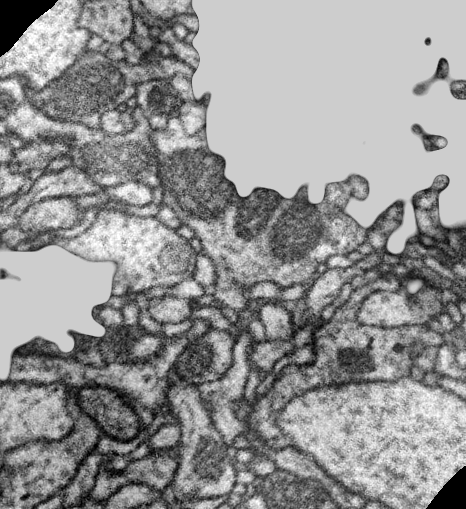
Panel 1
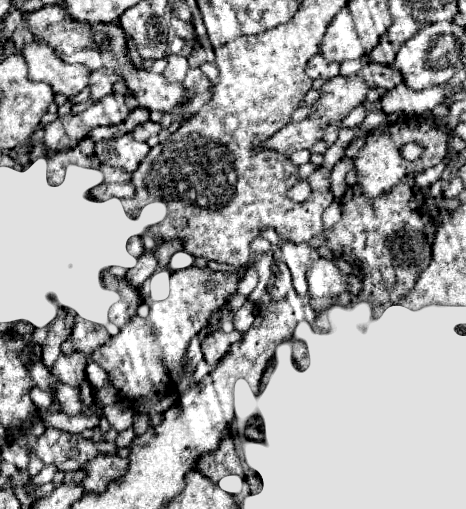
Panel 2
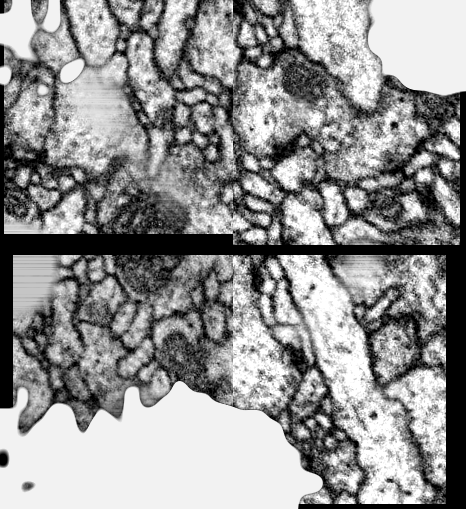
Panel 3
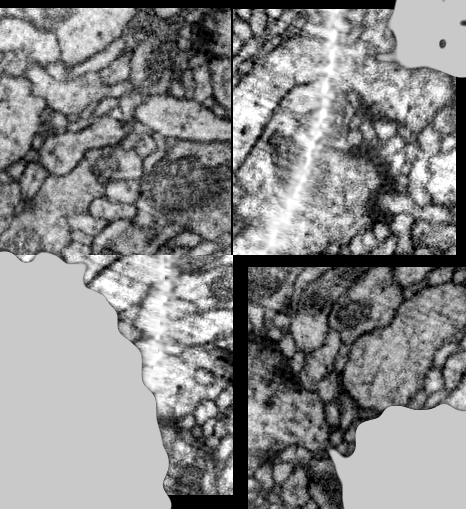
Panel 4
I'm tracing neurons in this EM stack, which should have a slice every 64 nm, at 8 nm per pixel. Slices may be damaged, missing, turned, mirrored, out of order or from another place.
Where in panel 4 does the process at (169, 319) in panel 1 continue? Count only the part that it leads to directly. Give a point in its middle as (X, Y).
(454, 368)

